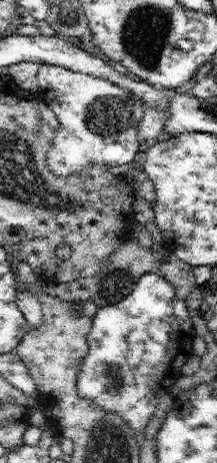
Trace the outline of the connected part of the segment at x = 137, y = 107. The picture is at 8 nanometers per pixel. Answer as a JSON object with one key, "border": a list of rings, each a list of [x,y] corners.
{"border":[[[39,65],[36,97],[55,112],[60,123],[47,152],[47,167],[57,177],[69,177],[93,165],[131,163],[139,151],[137,128],[147,107],[135,94],[104,77],[77,73],[60,65]]]}

